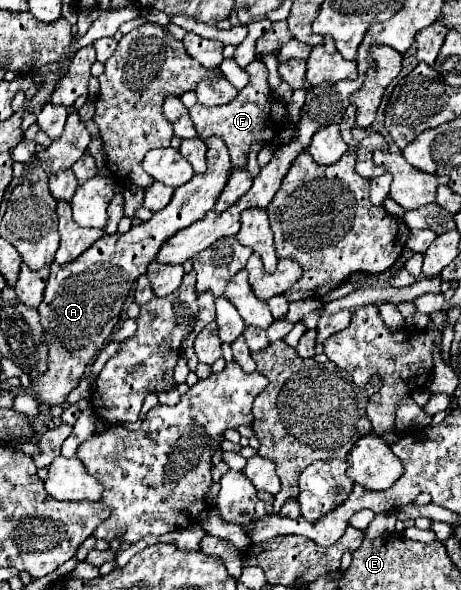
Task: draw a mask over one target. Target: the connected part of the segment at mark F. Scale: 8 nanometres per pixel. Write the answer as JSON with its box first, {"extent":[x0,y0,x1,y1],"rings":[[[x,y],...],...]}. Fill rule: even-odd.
{"extent":[189,58,289,170],"rings":[[[257,58],[249,66],[245,66],[243,70],[249,74],[249,82],[245,88],[239,90],[239,94],[229,104],[223,104],[223,106],[195,104],[189,108],[197,136],[201,140],[217,136],[225,142],[225,146],[229,148],[229,158],[231,158],[233,170],[243,168],[247,164],[247,154],[249,154],[253,144],[259,144],[259,146],[271,144],[277,138],[279,128],[283,126],[283,122],[289,116],[287,108],[275,100],[269,84],[267,84],[267,68],[265,68],[263,60]],[[275,106],[279,108],[277,112],[275,112]]]}

